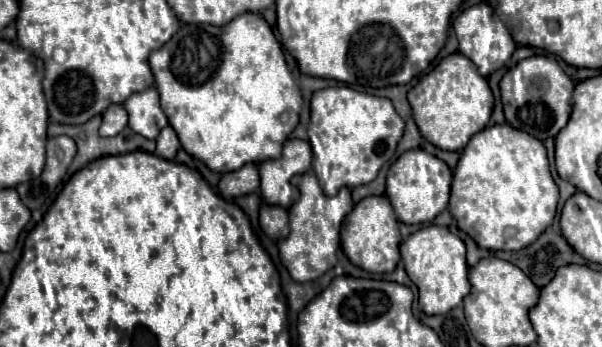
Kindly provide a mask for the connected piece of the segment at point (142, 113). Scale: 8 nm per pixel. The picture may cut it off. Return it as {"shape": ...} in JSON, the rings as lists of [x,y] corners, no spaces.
{"shape":[[[149,87],[137,95],[131,95],[123,107],[129,113],[129,127],[145,139],[157,139],[159,131],[169,125],[165,113],[159,105],[159,95],[155,87]]]}

